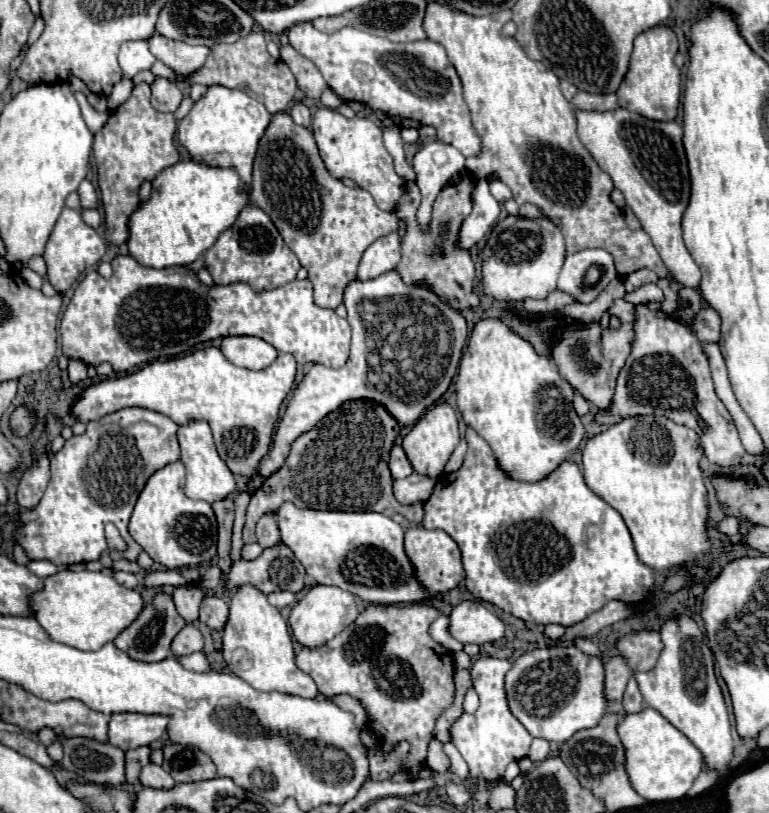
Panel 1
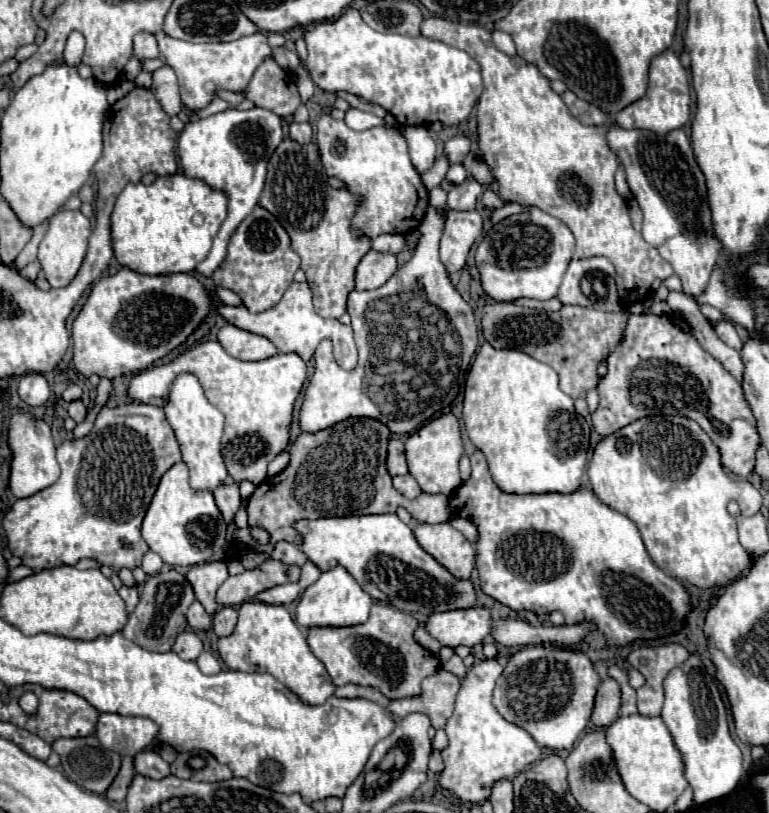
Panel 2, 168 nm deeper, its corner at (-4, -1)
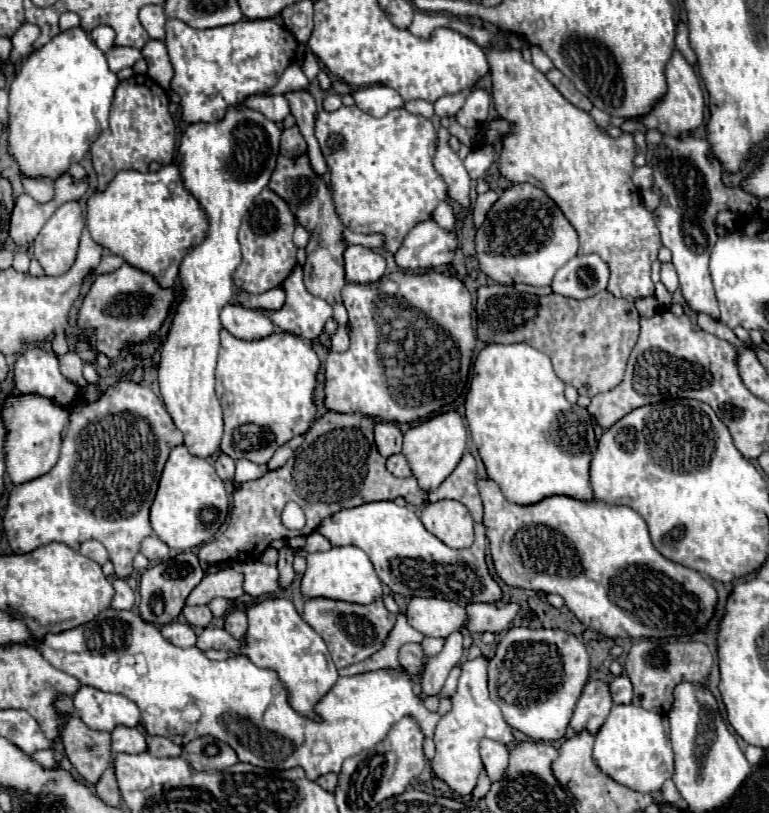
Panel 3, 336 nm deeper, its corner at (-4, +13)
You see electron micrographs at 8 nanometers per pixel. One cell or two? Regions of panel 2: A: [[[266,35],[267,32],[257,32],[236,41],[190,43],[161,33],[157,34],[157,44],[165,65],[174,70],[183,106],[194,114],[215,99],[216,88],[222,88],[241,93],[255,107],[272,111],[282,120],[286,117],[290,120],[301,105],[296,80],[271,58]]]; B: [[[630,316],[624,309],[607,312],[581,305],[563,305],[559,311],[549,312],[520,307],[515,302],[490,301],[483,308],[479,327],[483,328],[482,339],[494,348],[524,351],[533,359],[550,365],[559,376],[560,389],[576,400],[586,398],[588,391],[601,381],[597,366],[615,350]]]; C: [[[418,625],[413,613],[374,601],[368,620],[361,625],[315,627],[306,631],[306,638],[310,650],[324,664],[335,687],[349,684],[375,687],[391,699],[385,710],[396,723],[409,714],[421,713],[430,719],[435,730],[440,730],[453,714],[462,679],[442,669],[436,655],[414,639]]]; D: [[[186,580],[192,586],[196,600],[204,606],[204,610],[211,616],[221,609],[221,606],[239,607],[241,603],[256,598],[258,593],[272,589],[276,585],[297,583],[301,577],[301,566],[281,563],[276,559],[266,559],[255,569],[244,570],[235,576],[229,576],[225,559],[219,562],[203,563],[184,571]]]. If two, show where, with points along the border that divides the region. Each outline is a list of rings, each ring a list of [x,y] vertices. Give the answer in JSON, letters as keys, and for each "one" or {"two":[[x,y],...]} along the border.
{"A":{"two":[[270,58],[266,57],[256,67],[245,86],[243,94]]},"B":"one","C":{"two":[[440,667],[421,683],[419,694],[391,700]]},"D":{"two":[[228,575],[215,594],[215,599],[221,605]]}}

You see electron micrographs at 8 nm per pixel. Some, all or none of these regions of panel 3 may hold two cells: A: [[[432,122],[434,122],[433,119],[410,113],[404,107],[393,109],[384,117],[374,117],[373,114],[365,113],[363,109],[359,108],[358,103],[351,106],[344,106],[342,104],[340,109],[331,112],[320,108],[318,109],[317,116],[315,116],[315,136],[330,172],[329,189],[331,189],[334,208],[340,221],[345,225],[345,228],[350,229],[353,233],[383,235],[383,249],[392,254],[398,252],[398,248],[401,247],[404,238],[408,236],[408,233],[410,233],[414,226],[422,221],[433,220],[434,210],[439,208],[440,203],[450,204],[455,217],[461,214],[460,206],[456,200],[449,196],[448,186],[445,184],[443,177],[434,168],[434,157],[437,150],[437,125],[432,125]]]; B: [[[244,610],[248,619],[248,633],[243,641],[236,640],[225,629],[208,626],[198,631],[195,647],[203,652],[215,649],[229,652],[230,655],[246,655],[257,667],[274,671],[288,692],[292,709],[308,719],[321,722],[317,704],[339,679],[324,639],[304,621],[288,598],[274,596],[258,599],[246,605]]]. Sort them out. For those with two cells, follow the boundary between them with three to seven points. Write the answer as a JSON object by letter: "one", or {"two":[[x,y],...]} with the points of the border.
{"A":"one","B":"one"}

